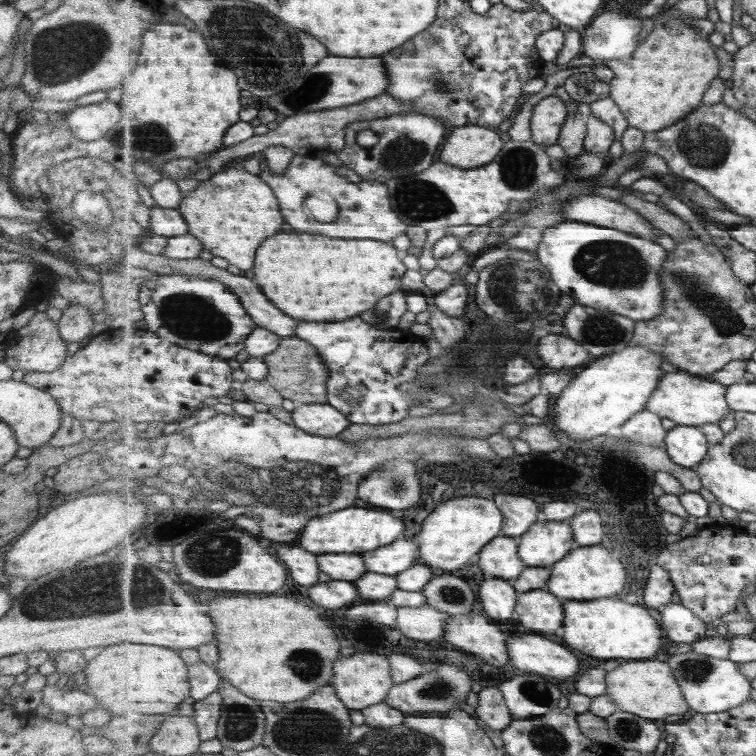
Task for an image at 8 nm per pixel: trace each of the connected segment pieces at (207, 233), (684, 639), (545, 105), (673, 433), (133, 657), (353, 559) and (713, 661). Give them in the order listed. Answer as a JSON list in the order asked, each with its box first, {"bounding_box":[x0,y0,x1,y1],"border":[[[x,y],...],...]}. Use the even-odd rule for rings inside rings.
[{"bounding_box":[178,168,285,270],"border":[[[227,168],[189,192],[178,208],[187,220],[189,234],[197,236],[209,252],[227,258],[240,270],[251,270],[263,240],[281,232],[285,224],[273,190],[255,174]]]},{"bounding_box":[661,602,707,644],"border":[[[682,602],[671,603],[661,609],[663,630],[674,643],[696,644],[707,638],[707,624]]]},{"bounding_box":[531,95,569,146],"border":[[[557,95],[539,101],[531,122],[533,142],[543,146],[558,144],[569,115],[569,104]]]},{"bounding_box":[665,425,710,471],"border":[[[675,425],[668,430],[665,447],[669,456],[683,468],[696,471],[706,458],[710,445],[697,426]]]},{"bounding_box":[82,644,191,715],"border":[[[115,644],[109,648],[103,648],[101,654],[91,658],[87,666],[82,669],[87,680],[87,692],[95,696],[95,700],[109,712],[141,712],[141,714],[168,714],[177,715],[179,704],[185,702],[191,696],[189,684],[189,672],[183,658],[161,646],[145,646],[145,644]]]},{"bounding_box":[319,554,367,582],"border":[[[329,554],[329,556],[321,556],[319,564],[321,570],[327,572],[333,580],[355,582],[367,572],[363,556],[359,554]]]},{"bounding_box":[668,650,751,713],"border":[[[692,650],[674,654],[668,659],[668,663],[693,713],[727,712],[751,698],[751,680],[742,673],[734,660],[710,657]]]}]

